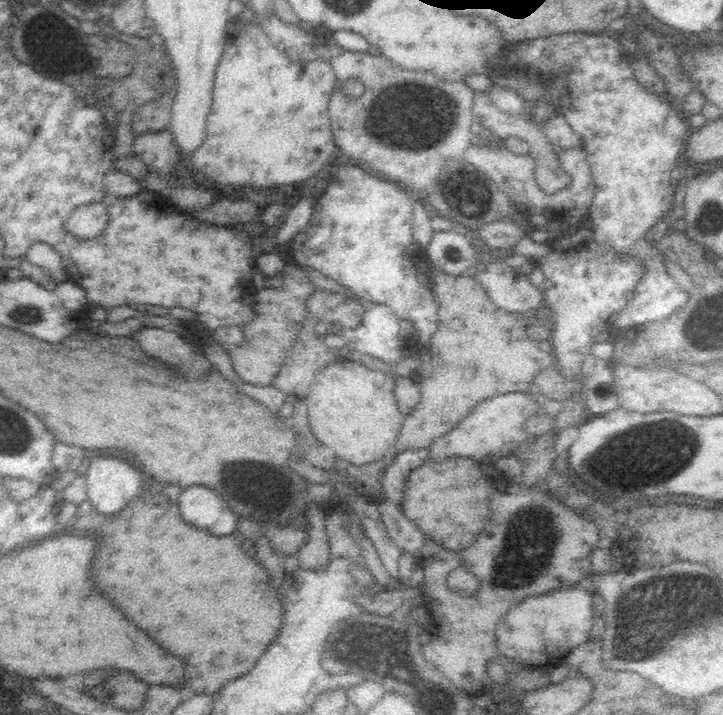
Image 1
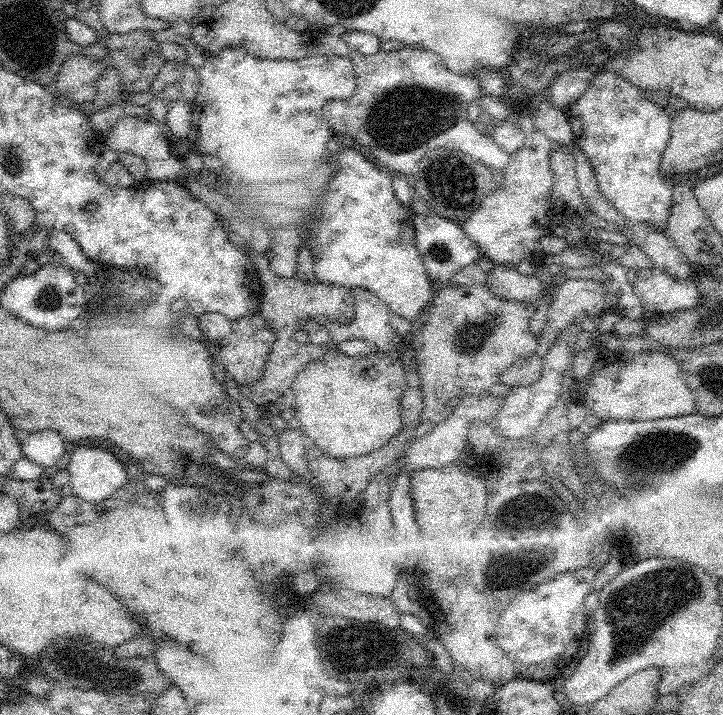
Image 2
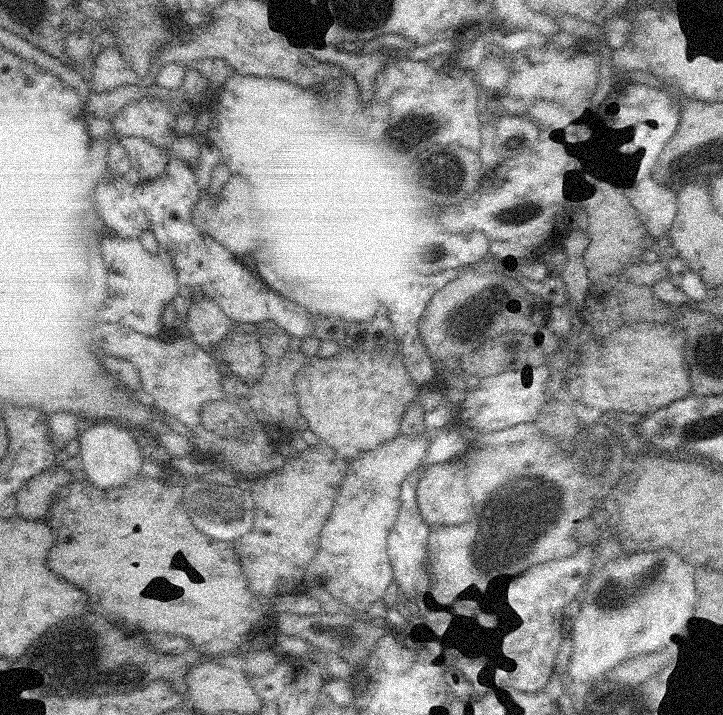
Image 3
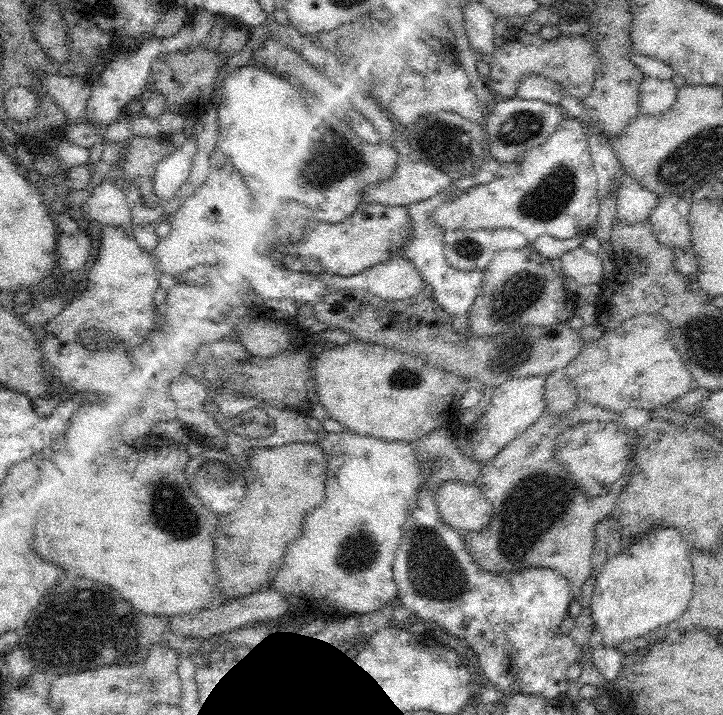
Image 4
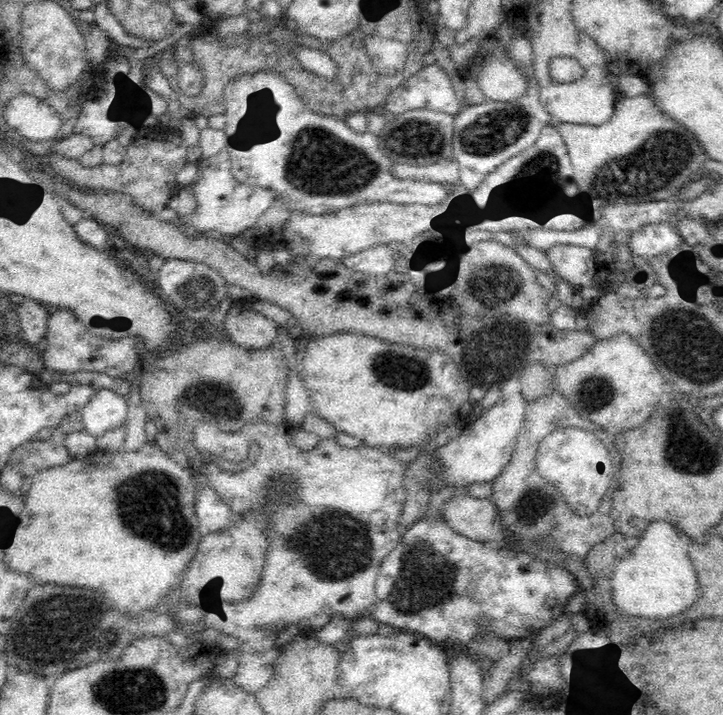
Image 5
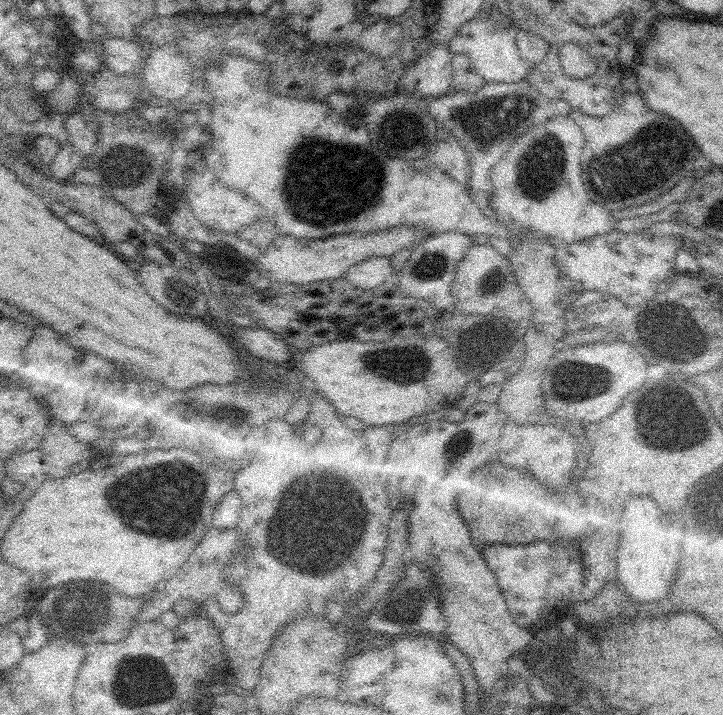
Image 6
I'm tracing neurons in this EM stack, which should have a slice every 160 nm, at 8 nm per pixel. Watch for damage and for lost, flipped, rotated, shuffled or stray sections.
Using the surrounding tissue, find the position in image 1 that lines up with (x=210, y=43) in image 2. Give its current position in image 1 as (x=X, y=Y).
(x=222, y=40)

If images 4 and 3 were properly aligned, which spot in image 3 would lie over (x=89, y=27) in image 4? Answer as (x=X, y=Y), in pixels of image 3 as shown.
(x=80, y=12)

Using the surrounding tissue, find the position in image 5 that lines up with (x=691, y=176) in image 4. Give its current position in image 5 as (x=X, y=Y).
(x=666, y=184)

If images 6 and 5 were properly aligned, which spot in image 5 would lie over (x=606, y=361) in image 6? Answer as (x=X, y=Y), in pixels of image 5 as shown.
(x=615, y=366)

